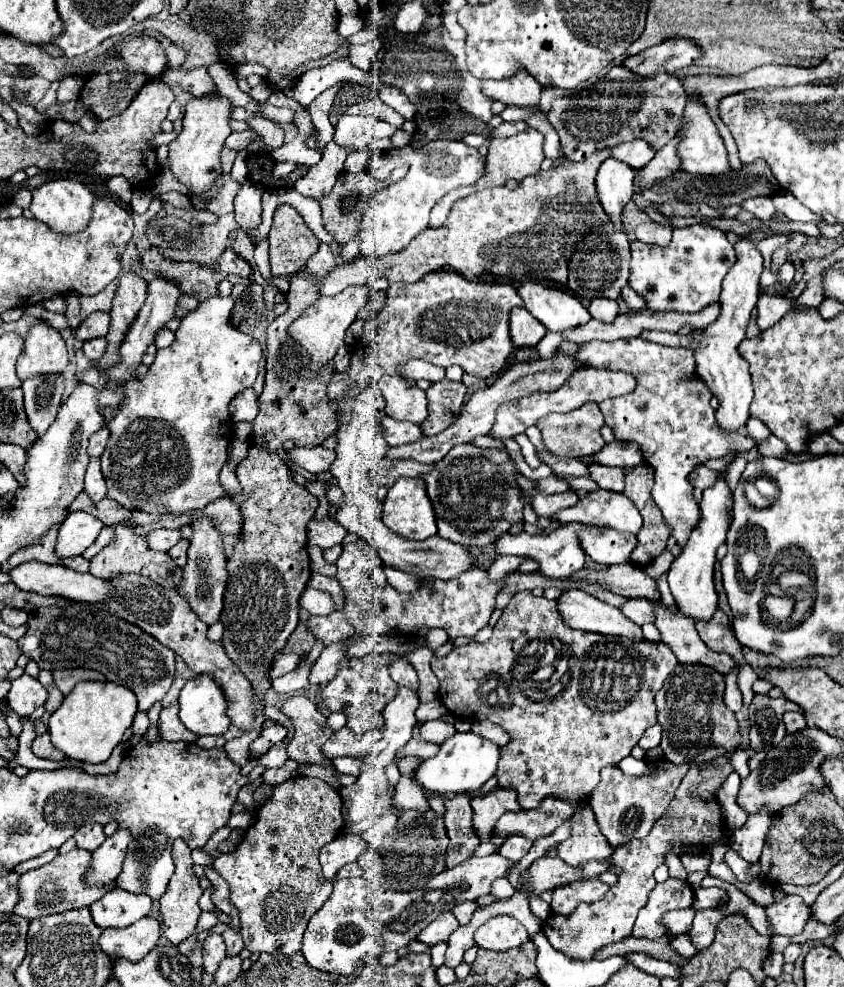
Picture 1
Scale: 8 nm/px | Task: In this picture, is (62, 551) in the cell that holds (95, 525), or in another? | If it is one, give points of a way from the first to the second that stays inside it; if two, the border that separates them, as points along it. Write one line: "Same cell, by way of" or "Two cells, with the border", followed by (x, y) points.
Same cell, by way of (76, 532)

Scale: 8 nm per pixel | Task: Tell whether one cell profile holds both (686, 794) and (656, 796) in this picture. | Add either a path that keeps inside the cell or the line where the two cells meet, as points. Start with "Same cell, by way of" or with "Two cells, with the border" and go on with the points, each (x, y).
Two cells, with the border (647, 835), (651, 832), (655, 821), (658, 821), (659, 817), (663, 816), (669, 803), (675, 798), (678, 786), (689, 772), (690, 764)

